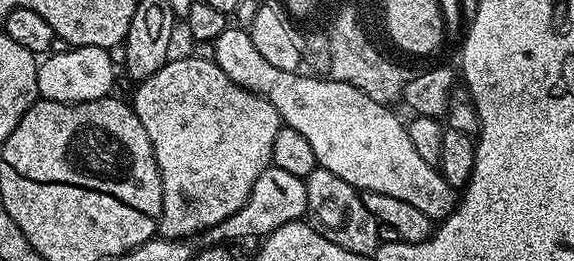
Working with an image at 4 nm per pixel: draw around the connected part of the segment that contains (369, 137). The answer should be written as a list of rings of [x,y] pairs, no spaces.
[[[233,24],[226,25],[225,31],[212,42],[214,44],[213,61],[217,63],[217,67],[235,84],[244,86],[252,94],[261,94],[267,100],[271,100],[271,104],[275,104],[279,112],[282,123],[295,128],[295,132],[301,133],[311,143],[311,152],[315,152],[315,160],[320,169],[335,172],[339,180],[347,180],[347,184],[357,187],[362,192],[367,190],[383,192],[383,196],[395,196],[395,200],[404,200],[414,208],[419,208],[419,212],[423,212],[423,216],[431,220],[444,220],[457,205],[458,191],[451,184],[447,184],[447,180],[438,167],[427,164],[426,160],[419,156],[415,145],[411,144],[406,123],[400,122],[389,111],[392,109],[386,103],[371,100],[371,96],[359,92],[359,88],[346,82],[335,82],[328,77],[325,77],[326,79],[303,78],[302,73],[273,67],[257,51],[255,44],[251,44],[248,29],[241,27],[240,30]]]

